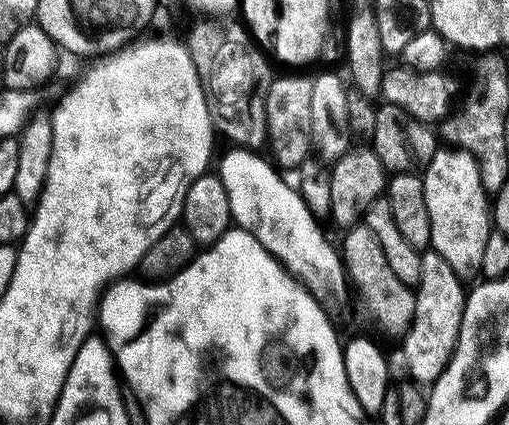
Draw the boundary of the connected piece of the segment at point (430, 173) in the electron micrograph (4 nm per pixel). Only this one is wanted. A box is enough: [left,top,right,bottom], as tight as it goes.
[422,149,490,280]

